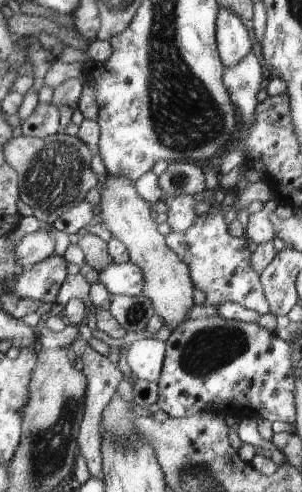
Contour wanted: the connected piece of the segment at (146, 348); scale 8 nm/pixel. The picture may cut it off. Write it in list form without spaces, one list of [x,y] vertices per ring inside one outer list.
[[[144,338],[137,340],[127,350],[127,364],[137,379],[158,381],[166,352],[166,344],[161,340]]]

